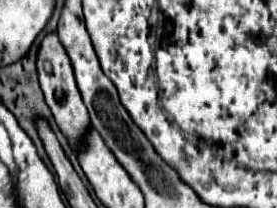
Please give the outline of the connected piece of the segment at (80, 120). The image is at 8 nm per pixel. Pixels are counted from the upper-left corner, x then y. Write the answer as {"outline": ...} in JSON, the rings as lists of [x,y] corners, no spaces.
{"outline":[[[57,32],[45,34],[45,38],[43,38],[41,46],[39,46],[39,52],[37,52],[37,72],[39,72],[41,90],[45,94],[47,106],[51,108],[51,112],[55,116],[55,122],[59,124],[59,128],[63,130],[63,134],[67,136],[67,140],[69,140],[69,144],[73,148],[81,146],[81,136],[89,128],[89,114],[87,114],[87,108],[85,108],[85,104],[81,100],[79,88],[75,84],[71,60],[69,60],[63,44],[59,42]]]}

